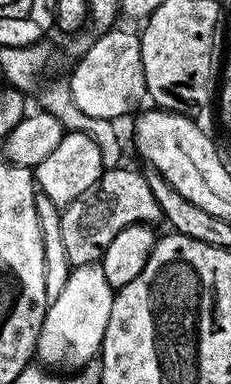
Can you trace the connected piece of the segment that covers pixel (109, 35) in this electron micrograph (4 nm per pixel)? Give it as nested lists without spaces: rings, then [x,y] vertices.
[[[122,26],[112,28],[104,36],[99,36],[87,53],[74,63],[75,69],[69,77],[73,102],[77,102],[77,110],[93,118],[115,122],[118,116],[130,117],[147,96],[145,66],[141,66],[141,42],[134,31],[126,32]]]

